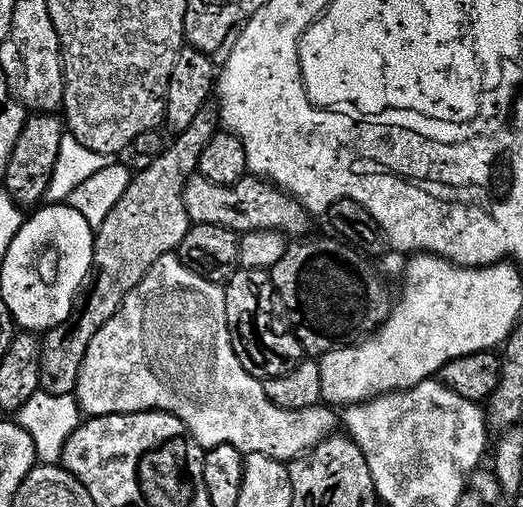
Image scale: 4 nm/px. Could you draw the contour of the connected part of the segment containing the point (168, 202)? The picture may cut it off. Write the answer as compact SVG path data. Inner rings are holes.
M210 112L198 114L193 124L189 124L189 128L176 137L179 139L160 158L153 159L140 174L132 177L125 196L117 200L117 208L113 208L113 212L105 216L105 224L97 228L91 295L83 311L81 306L78 313L66 323L69 329L91 326L91 335L97 336L104 324L119 311L129 292L141 284L153 264L157 264L161 256L178 251L181 240L185 240L193 225L185 208L183 190L187 186L187 179L198 171L201 152L205 152L205 144L209 144L215 133L216 115ZM91 318L95 318L95 322L91 322Z

